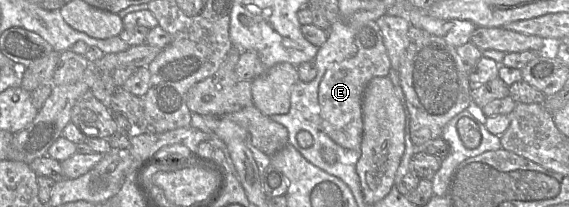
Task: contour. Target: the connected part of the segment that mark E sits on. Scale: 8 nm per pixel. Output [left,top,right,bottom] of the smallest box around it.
[318,22,391,148]

